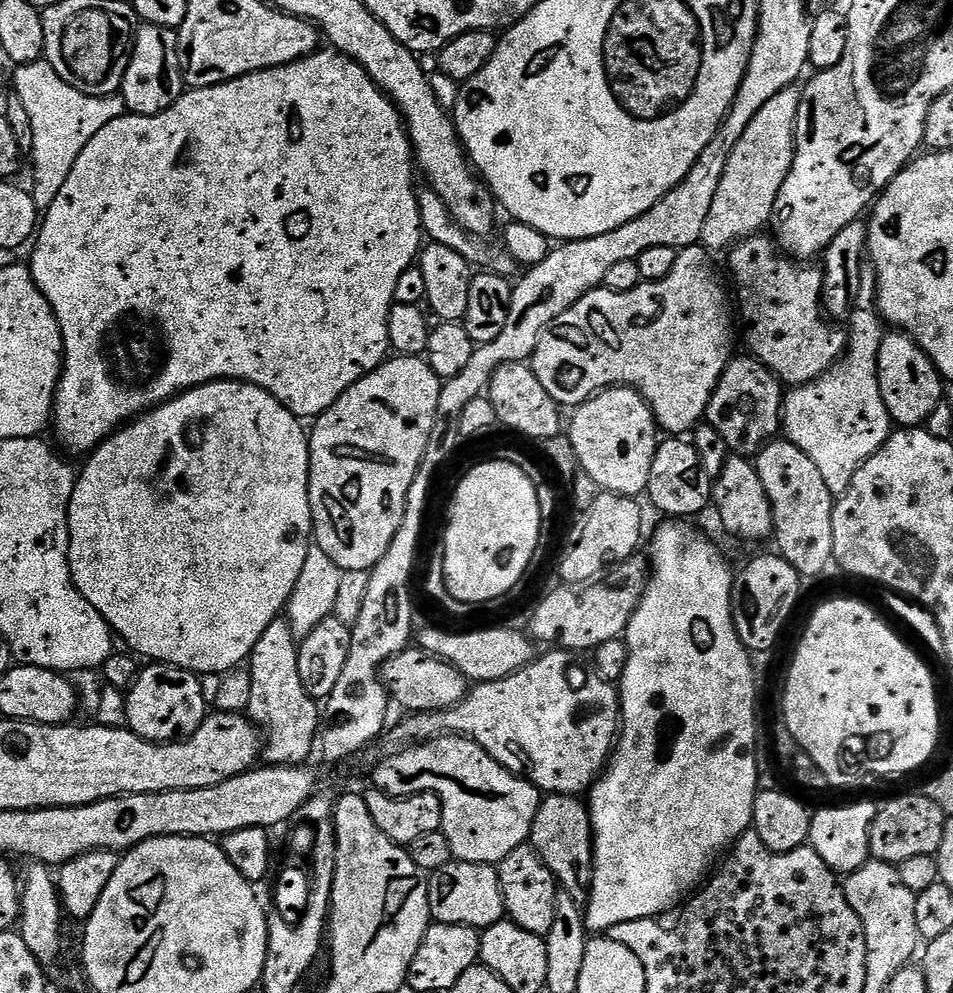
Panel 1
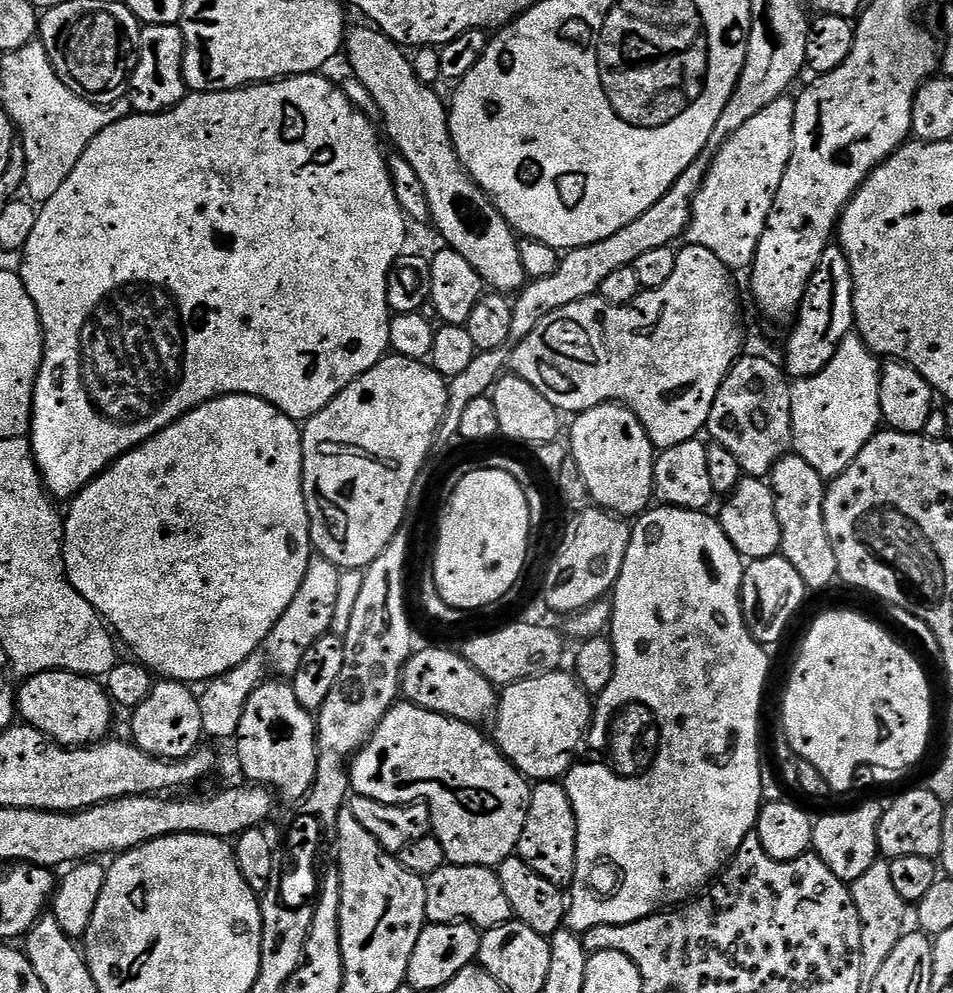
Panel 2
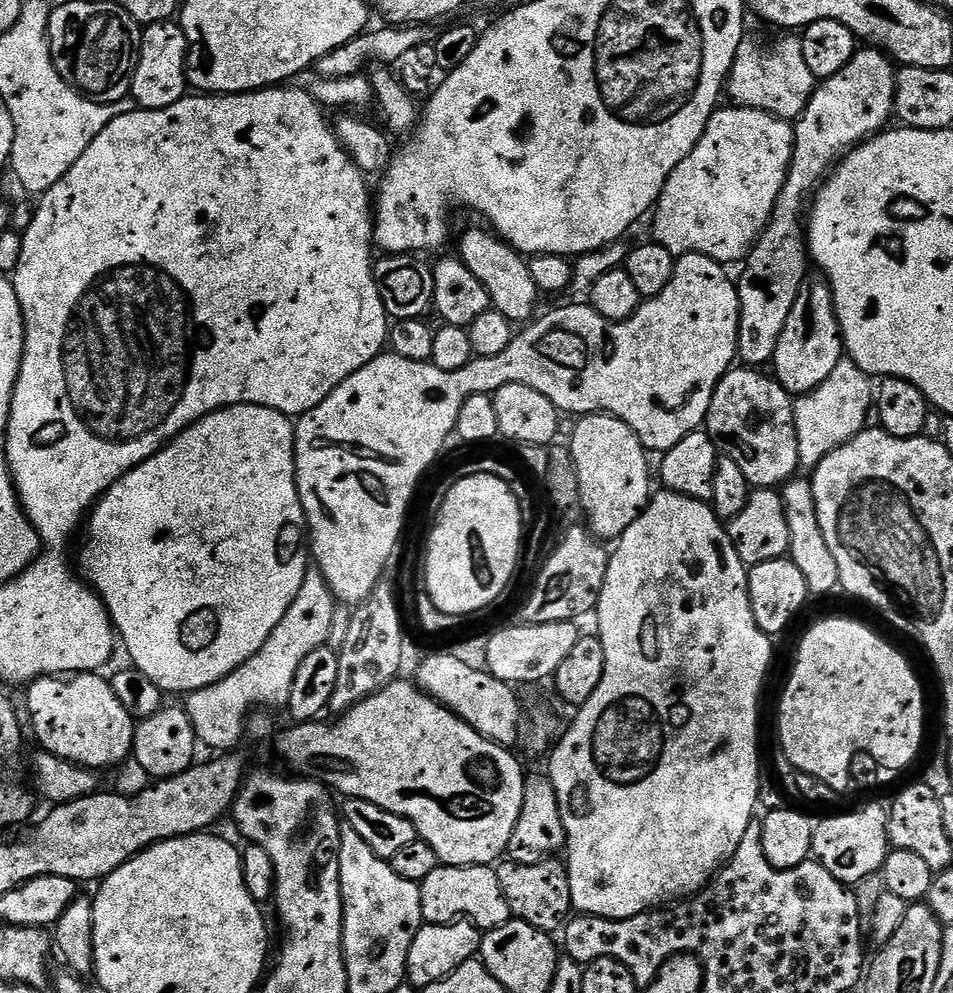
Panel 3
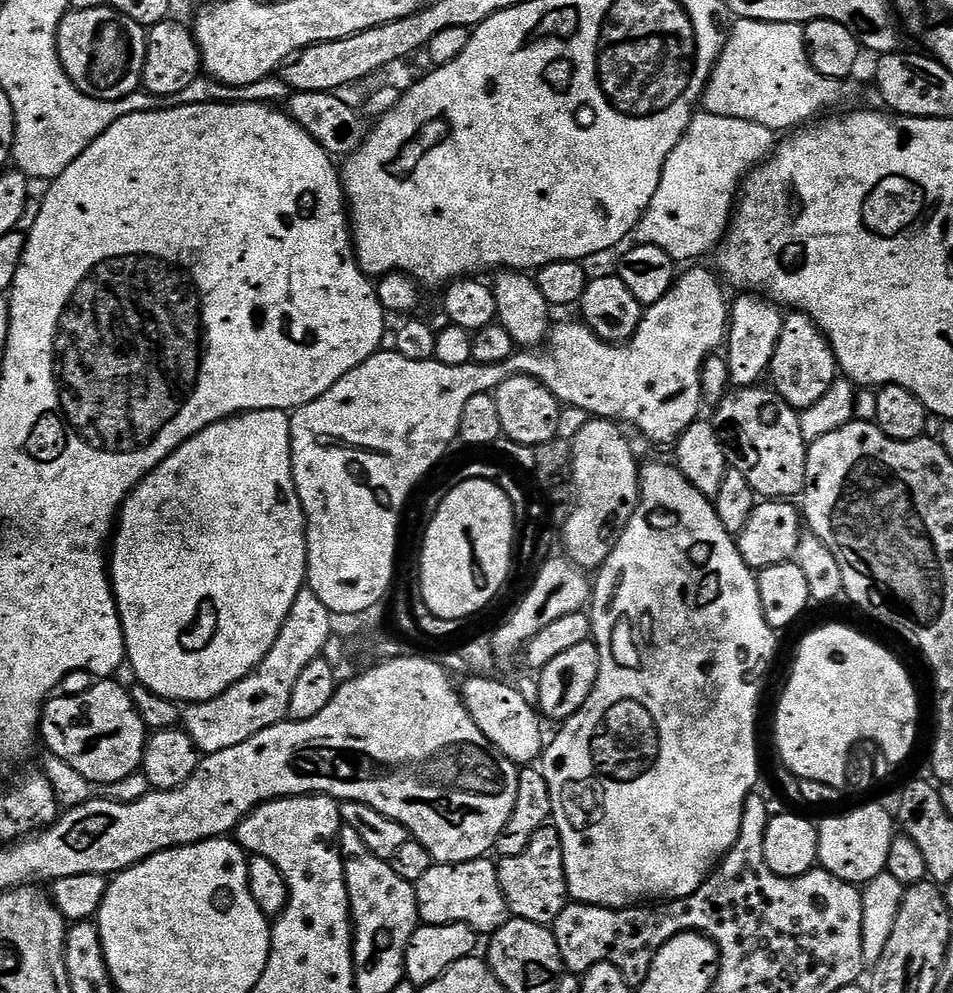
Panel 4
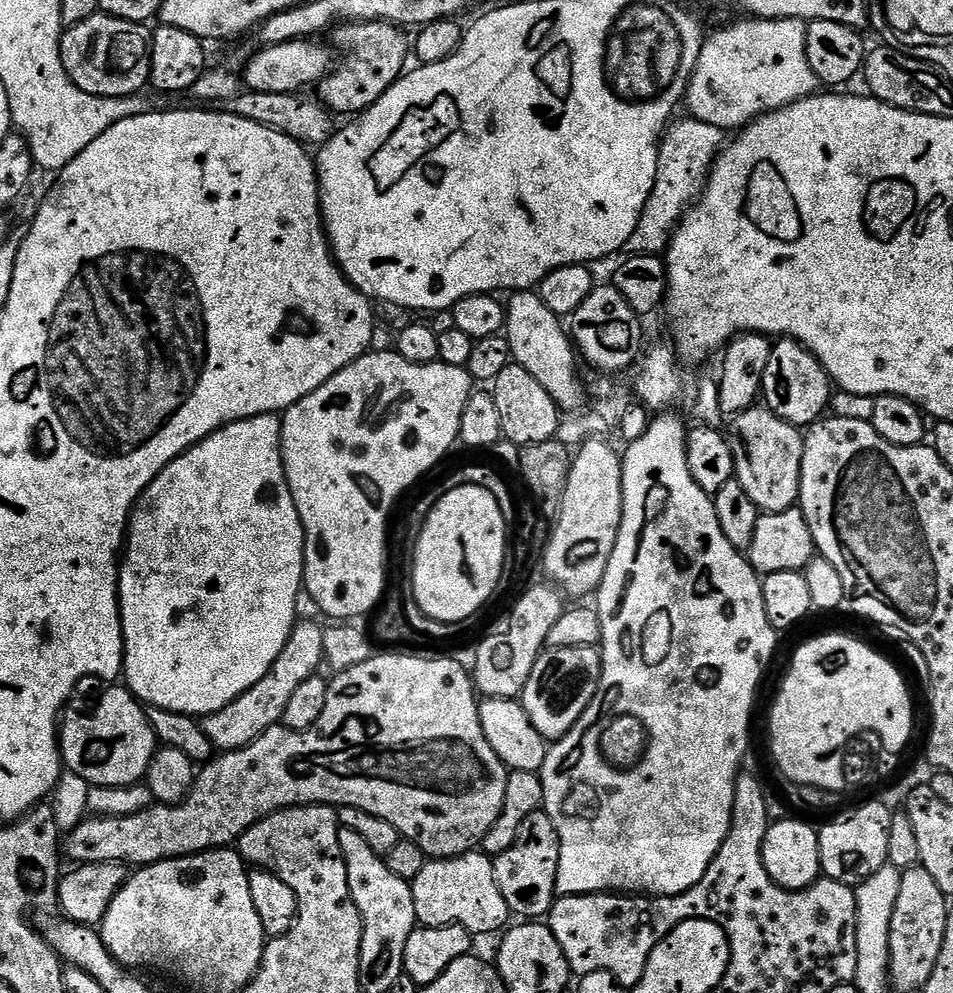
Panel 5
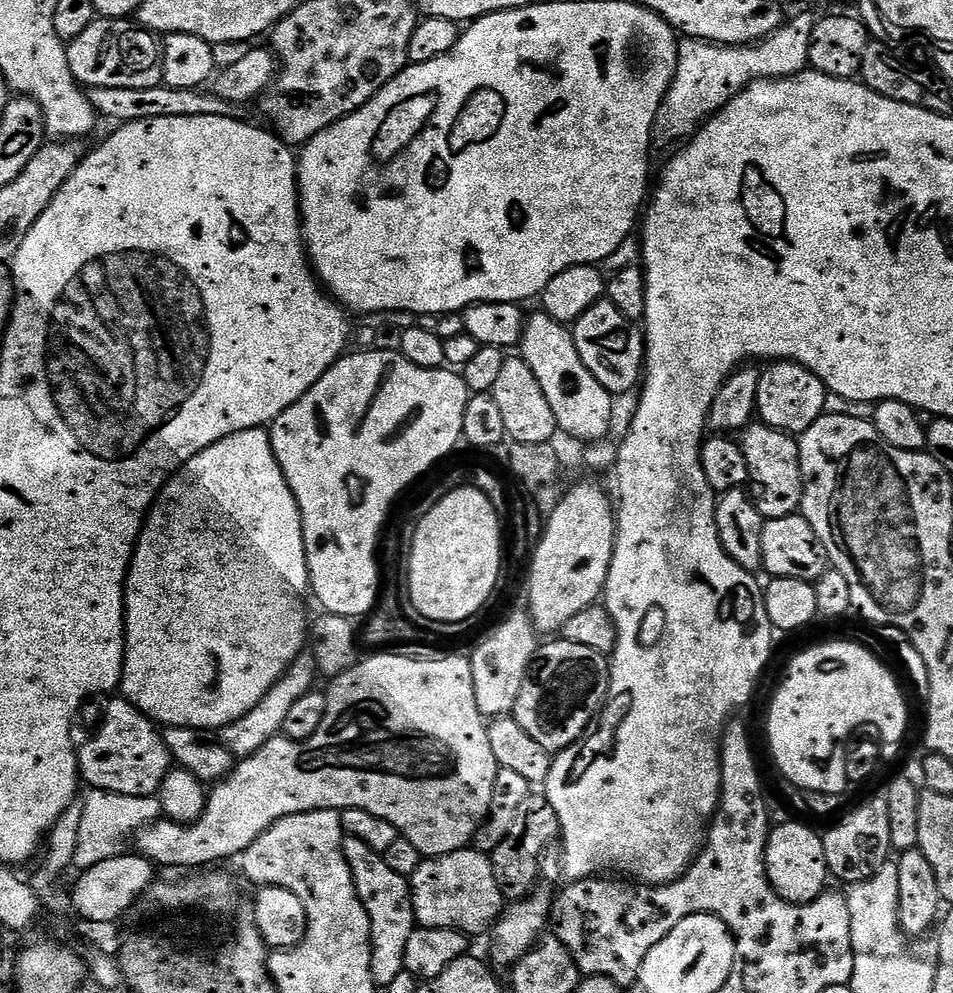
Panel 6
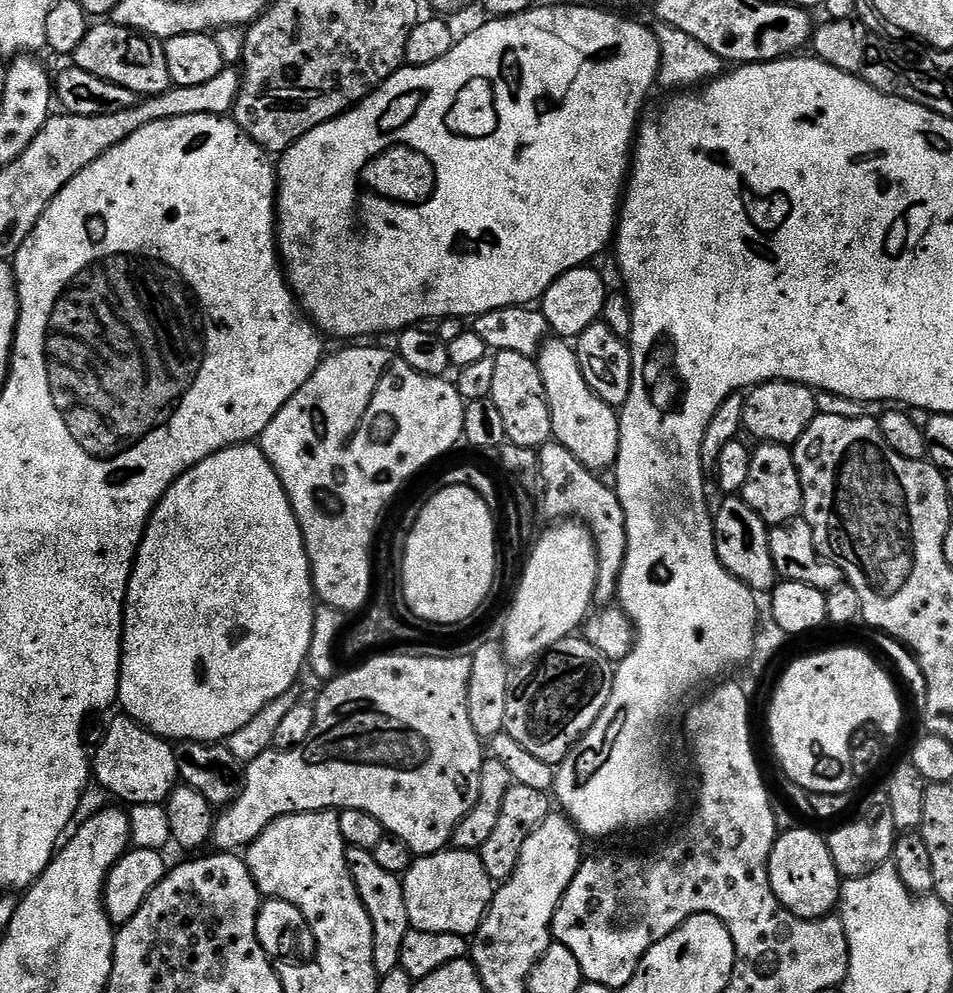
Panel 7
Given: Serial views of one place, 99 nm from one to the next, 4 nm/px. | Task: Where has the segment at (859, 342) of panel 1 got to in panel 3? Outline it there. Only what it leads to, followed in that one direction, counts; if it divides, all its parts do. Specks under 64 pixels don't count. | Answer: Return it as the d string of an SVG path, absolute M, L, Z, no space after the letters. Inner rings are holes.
M847 358L834 366L834 374L805 396L795 397L794 422L798 434L798 458L805 469L811 470L838 446L850 442L869 423L868 412L874 408L874 380L853 360Z

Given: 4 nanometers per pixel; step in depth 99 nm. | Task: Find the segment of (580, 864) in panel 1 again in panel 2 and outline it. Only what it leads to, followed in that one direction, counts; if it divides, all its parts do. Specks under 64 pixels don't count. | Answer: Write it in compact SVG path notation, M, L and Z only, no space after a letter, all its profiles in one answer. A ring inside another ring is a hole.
M542 780L531 785L530 806L526 814L526 826L522 826L522 838L518 838L515 855L530 870L542 874L550 882L561 886L571 885L576 879L576 855L578 854L578 826L574 806L566 794L563 783Z

